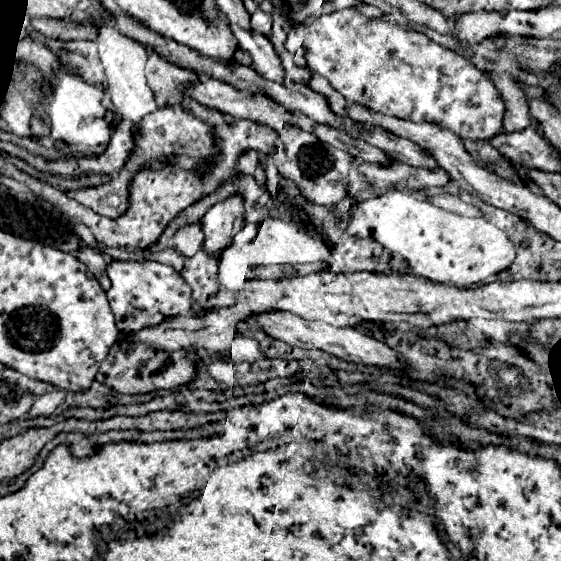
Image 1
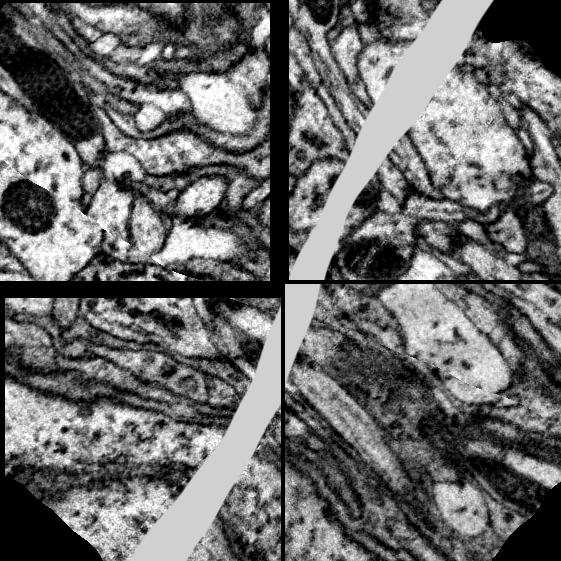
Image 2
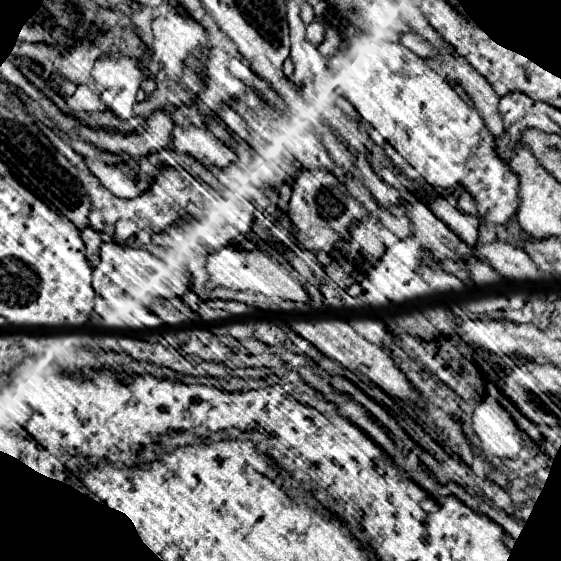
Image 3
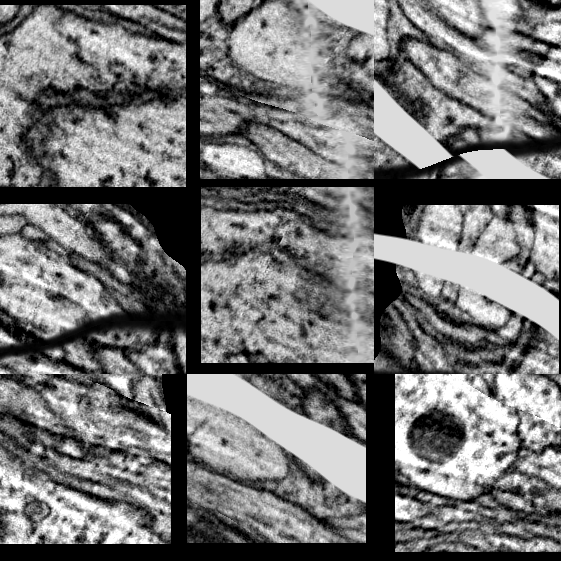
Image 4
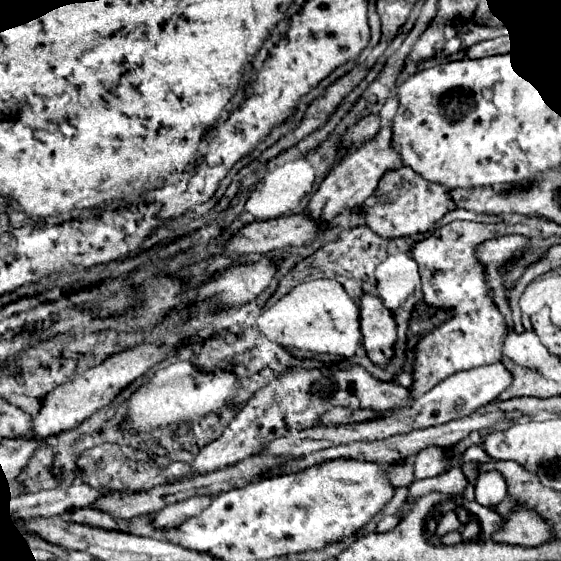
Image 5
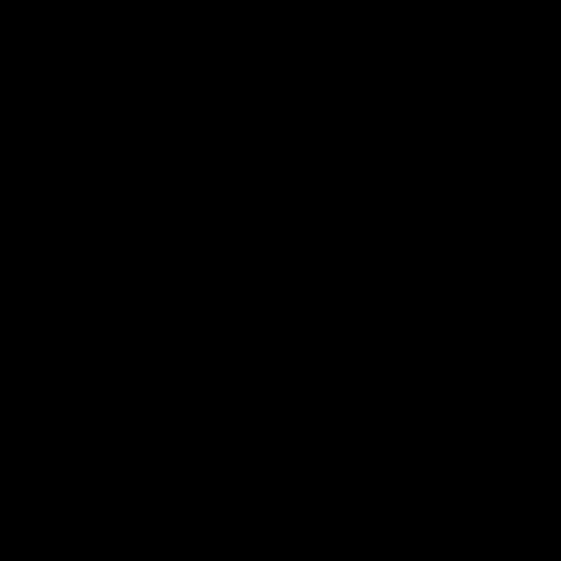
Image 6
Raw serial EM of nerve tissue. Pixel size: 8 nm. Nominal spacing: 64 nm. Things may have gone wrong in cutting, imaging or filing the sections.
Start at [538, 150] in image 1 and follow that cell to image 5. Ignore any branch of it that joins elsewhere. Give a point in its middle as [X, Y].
[173, 516]

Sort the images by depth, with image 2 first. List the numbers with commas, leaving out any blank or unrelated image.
2, 3, 1, 4, 5

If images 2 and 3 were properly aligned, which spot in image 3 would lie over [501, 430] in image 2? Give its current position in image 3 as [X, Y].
[512, 340]

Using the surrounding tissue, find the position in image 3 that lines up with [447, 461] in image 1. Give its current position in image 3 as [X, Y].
[408, 486]

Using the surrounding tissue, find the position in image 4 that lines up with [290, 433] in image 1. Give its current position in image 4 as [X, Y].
[268, 256]

